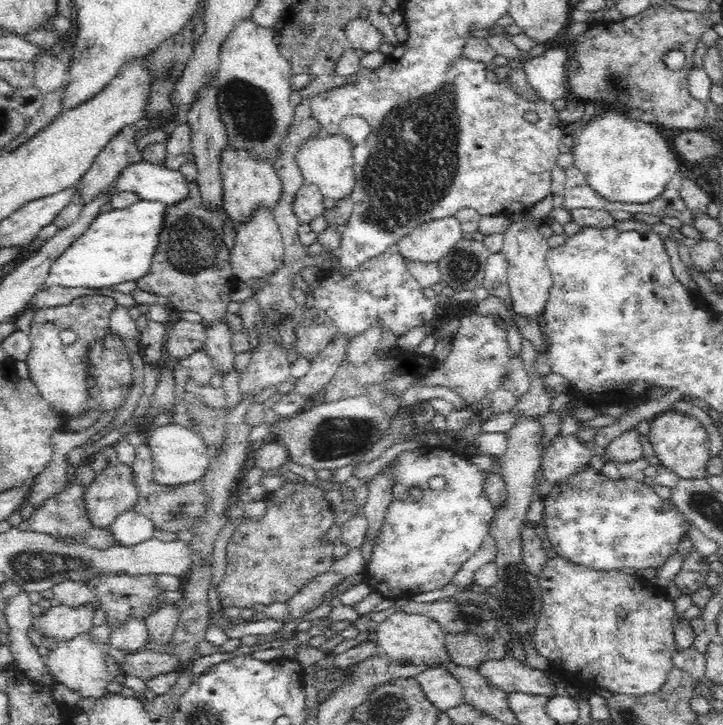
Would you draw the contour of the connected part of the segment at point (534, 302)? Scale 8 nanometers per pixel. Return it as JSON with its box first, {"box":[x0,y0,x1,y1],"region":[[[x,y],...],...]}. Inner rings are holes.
{"box":[501,217,553,320],"region":[[[530,217],[514,223],[503,232],[501,253],[507,260],[511,305],[518,317],[537,320],[537,316],[543,314],[549,290],[553,285],[551,271],[546,265],[546,254],[549,249],[547,238],[539,231],[539,224]]]}

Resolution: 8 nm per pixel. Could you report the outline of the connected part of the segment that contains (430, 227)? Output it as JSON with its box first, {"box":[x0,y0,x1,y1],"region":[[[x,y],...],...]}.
{"box":[398,216,462,262],"region":[[[451,216],[414,227],[398,242],[398,250],[410,261],[438,262],[462,238],[460,221]]]}

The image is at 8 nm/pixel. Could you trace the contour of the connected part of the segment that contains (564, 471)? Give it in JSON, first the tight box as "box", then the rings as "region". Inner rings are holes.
{"box":[541,433,594,486],"region":[[[558,433],[541,454],[541,470],[548,486],[578,474],[594,457],[591,444],[580,441],[578,434]]]}

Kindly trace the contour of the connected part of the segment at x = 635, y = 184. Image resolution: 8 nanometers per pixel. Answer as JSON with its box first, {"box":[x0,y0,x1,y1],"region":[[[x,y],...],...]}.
{"box":[570,110,680,203],"region":[[[606,110],[592,118],[575,136],[570,154],[573,165],[580,169],[594,191],[610,202],[647,203],[662,194],[676,170],[680,157],[672,152],[668,140],[652,124],[630,120],[627,112]]]}

